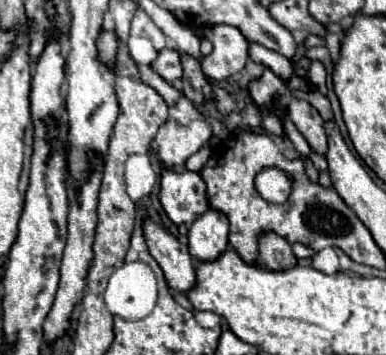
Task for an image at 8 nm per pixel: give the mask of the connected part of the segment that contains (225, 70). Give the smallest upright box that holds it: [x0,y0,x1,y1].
[201,24,249,80]

